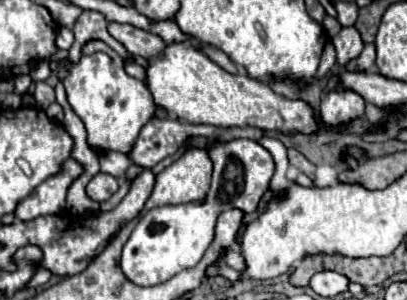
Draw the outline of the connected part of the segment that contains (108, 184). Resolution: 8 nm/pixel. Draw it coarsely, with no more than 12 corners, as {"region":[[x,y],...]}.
{"region":[[97,174],[85,188],[99,204],[119,190],[117,178]]}

